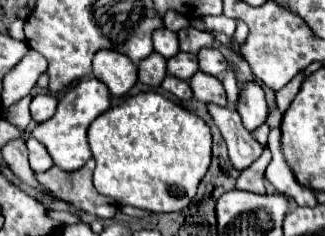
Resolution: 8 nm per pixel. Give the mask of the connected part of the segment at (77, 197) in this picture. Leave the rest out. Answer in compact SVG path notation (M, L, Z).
M90 158L86 166L76 172L64 172L58 166L52 166L48 172L38 174L38 180L52 196L70 202L84 212L96 214L98 218L112 218L118 212L118 206L110 198L98 194L92 184L92 172L94 160Z

